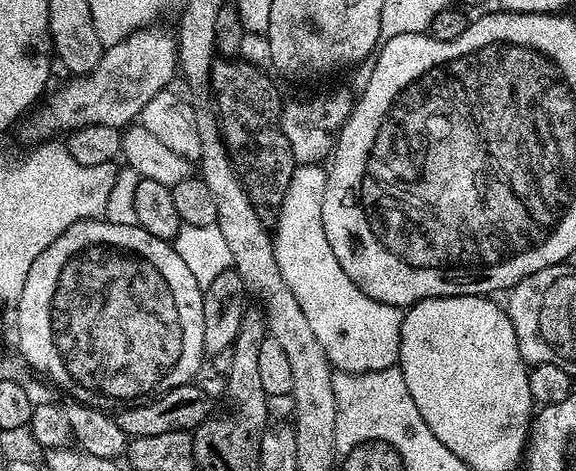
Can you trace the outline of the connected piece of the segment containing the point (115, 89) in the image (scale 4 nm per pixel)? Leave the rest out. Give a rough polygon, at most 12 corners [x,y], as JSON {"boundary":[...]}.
{"boundary":[[161,24],[108,47],[33,118],[37,140],[124,128],[170,85],[177,40]]}

